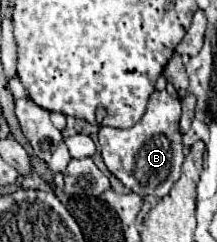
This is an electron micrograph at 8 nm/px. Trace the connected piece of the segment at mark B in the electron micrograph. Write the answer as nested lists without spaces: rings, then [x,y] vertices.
[[[155,91],[149,97],[147,111],[131,129],[99,129],[99,147],[107,169],[133,193],[141,197],[165,197],[173,183],[179,179],[183,163],[183,143],[179,131],[181,103],[167,91]]]

